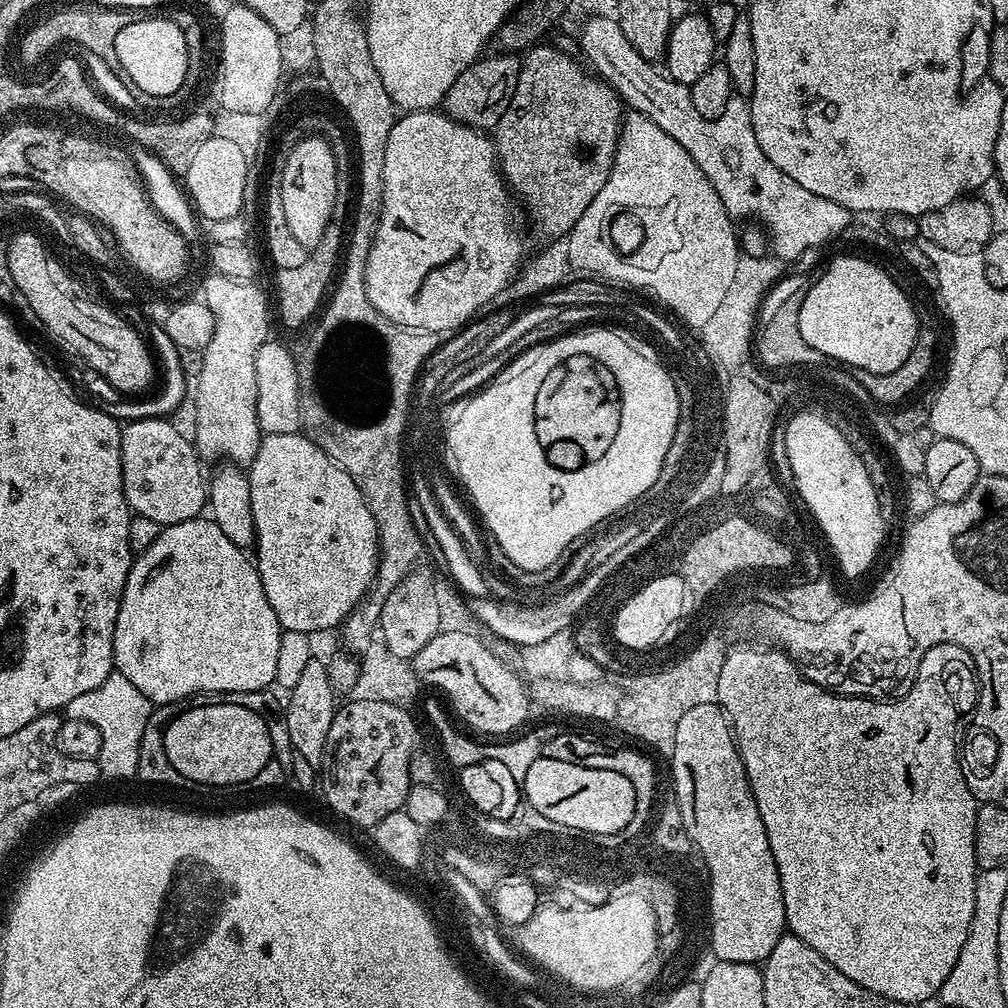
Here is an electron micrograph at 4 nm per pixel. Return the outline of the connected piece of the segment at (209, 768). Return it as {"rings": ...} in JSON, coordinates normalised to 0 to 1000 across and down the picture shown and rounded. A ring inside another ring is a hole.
{"rings":[[[223,696],[217,698],[198,698],[195,702],[176,705],[166,717],[163,725],[165,751],[173,763],[191,778],[211,778],[214,782],[226,782],[229,778],[249,779],[251,772],[271,753],[270,726],[257,705],[245,703]]]}

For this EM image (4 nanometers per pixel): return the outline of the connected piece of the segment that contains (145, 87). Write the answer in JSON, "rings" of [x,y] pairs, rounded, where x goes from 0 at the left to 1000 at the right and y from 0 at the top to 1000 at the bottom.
{"rings":[[[136,18],[117,33],[115,49],[121,66],[125,73],[129,73],[129,77],[133,77],[133,81],[137,81],[139,91],[147,94],[173,93],[183,83],[187,67],[187,47],[181,30],[177,30],[177,26],[170,18]]]}

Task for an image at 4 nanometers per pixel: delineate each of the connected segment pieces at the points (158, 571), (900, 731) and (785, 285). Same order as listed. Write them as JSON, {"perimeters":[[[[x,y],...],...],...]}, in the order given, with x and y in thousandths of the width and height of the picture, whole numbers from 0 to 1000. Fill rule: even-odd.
{"perimeters":[[[[201,511],[193,512],[190,516],[168,520],[160,523],[157,534],[145,547],[138,549],[132,555],[131,564],[125,573],[125,581],[121,589],[121,597],[117,605],[117,617],[113,617],[113,653],[111,658],[114,666],[120,667],[152,699],[174,699],[175,694],[183,694],[186,690],[194,690],[197,687],[218,687],[225,688],[234,686],[261,687],[273,676],[273,665],[276,658],[276,645],[280,624],[276,613],[264,593],[264,585],[260,585],[258,570],[253,559],[248,555],[247,549],[241,544],[232,542],[220,526],[216,526],[214,519],[209,514]]],[[[932,639],[923,645],[919,645],[909,670],[897,689],[886,693],[884,696],[878,696],[862,694],[856,690],[831,690],[829,688],[821,686],[820,683],[813,683],[808,677],[798,674],[794,664],[781,649],[779,650],[778,647],[771,645],[769,642],[761,642],[730,644],[727,642],[721,648],[715,669],[712,671],[710,697],[717,702],[718,709],[722,711],[722,716],[726,719],[726,725],[730,731],[730,743],[734,746],[740,764],[742,779],[748,788],[752,808],[756,808],[756,819],[760,819],[760,831],[764,831],[764,843],[768,847],[768,859],[772,859],[772,867],[774,868],[776,895],[778,896],[778,916],[781,924],[785,928],[791,929],[796,935],[800,935],[800,938],[804,938],[804,942],[812,942],[812,946],[815,946],[815,950],[819,950],[819,954],[823,954],[823,958],[827,958],[827,962],[835,962],[835,966],[839,966],[839,970],[843,970],[843,974],[847,974],[875,990],[883,990],[887,994],[895,994],[899,998],[913,996],[916,992],[923,991],[924,988],[926,991],[932,985],[935,974],[938,974],[938,970],[942,970],[942,962],[946,962],[946,954],[950,954],[950,946],[954,946],[954,938],[958,936],[958,927],[962,927],[962,915],[966,911],[966,879],[968,878],[968,866],[970,864],[966,851],[966,815],[968,814],[970,795],[965,790],[962,780],[958,780],[954,754],[950,749],[950,730],[948,734],[948,705],[951,704],[952,698],[967,699],[970,689],[970,676],[963,660],[962,649],[954,641],[946,641],[945,639]]],[[[798,272],[784,274],[773,281],[770,280],[753,306],[748,328],[748,353],[759,366],[790,365],[793,361],[810,363],[815,354],[796,335],[796,327],[792,327],[792,312],[796,308],[796,300],[803,290],[805,275]]]]}

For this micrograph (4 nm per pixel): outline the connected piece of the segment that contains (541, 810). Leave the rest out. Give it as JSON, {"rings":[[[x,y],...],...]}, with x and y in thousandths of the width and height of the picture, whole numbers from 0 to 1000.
{"rings":[[[540,753],[522,769],[524,790],[528,790],[534,809],[544,807],[548,813],[560,813],[560,817],[571,821],[591,821],[591,825],[607,825],[607,821],[616,821],[619,813],[627,810],[627,782],[623,782],[623,774],[607,770],[601,761],[596,766],[563,764]]]}

